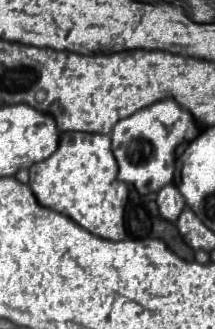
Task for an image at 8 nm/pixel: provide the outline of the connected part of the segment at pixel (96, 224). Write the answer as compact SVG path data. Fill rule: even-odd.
M64 132L60 138L58 150L44 162L38 162L30 168L30 188L38 200L38 204L52 208L60 214L66 214L76 224L100 236L104 240L124 240L124 206L128 200L128 186L118 180L118 164L110 150L110 136L104 134L80 134L80 132Z

